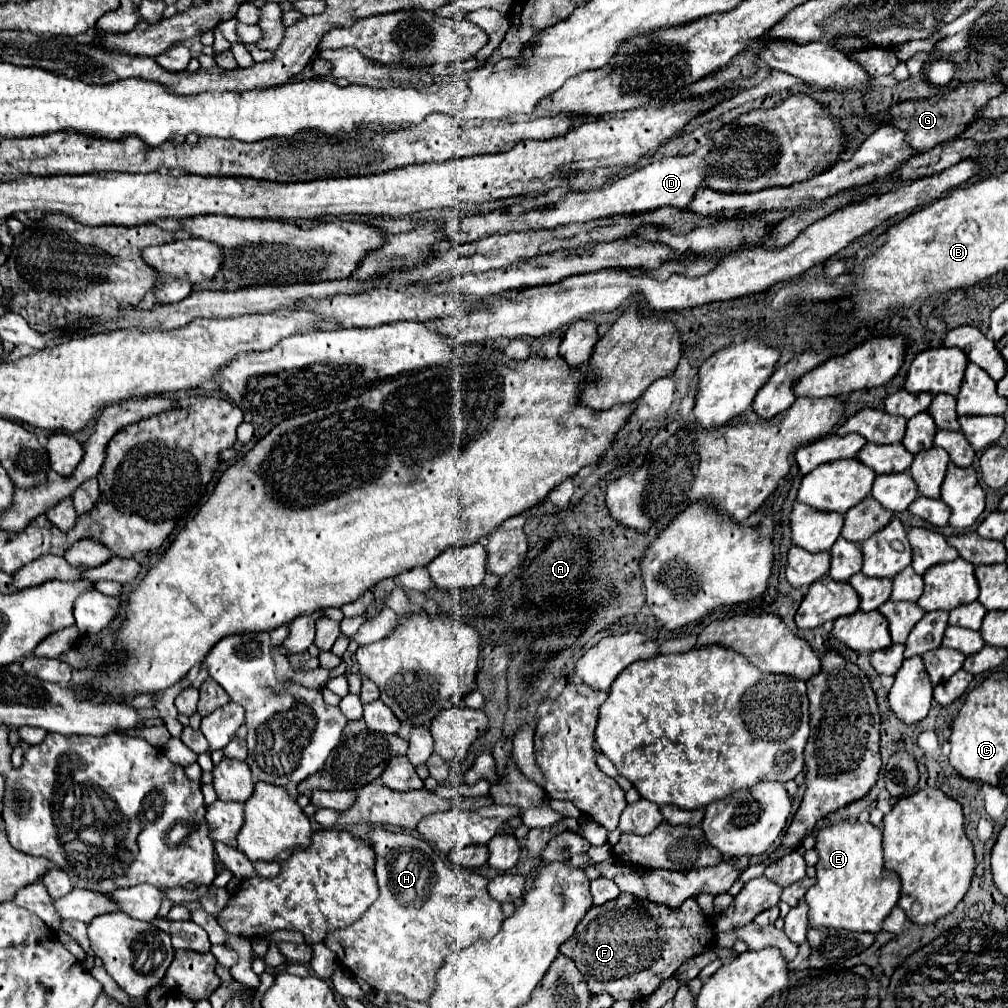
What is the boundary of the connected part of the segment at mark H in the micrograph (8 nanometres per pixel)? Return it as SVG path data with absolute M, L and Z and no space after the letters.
M372 828L368 832L368 844L376 852L376 878L380 896L356 924L330 932L324 944L336 954L342 968L346 968L352 976L368 982L372 990L382 990L386 994L396 992L408 1000L424 1002L434 992L436 974L438 968L448 962L446 956L468 948L478 940L490 940L500 930L504 922L500 902L490 898L486 890L488 880L484 876L464 868L448 866L422 838L386 828Z

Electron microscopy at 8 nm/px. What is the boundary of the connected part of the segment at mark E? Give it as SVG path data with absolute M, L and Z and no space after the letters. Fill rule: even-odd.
M838 822L822 828L816 834L814 850L818 852L816 862L816 884L806 892L804 900L810 906L812 928L846 928L858 932L880 932L882 920L896 906L900 896L900 880L896 874L886 874L882 866L882 830L870 822Z

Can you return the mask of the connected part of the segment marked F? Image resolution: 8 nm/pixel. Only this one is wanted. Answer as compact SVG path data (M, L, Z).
M620 894L616 900L610 900L602 906L592 906L582 922L576 926L574 936L560 946L560 952L576 962L592 994L606 992L614 1000L642 1000L648 998L662 980L672 978L682 962L702 954L702 950L712 944L712 938L714 934L710 920L694 898L686 900L678 908L670 908L666 904L654 904L650 900L640 902L630 894Z

